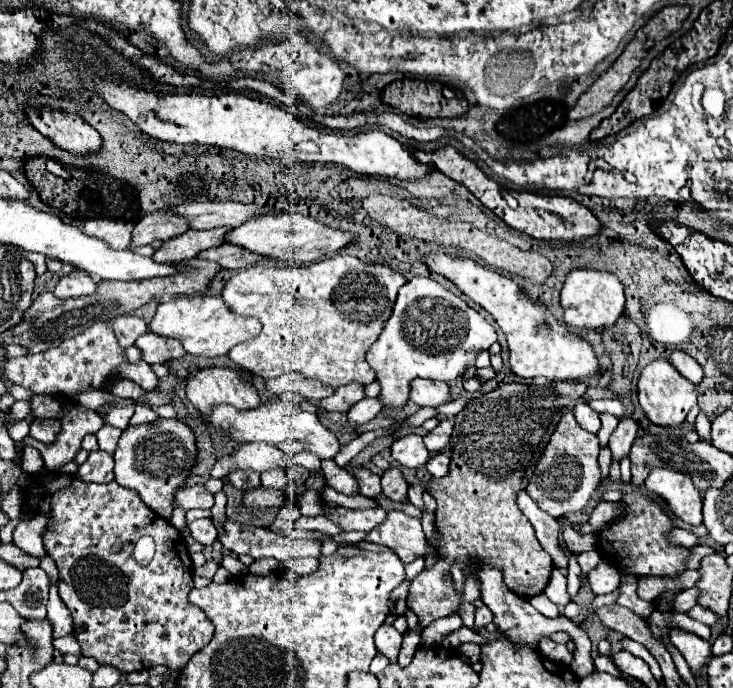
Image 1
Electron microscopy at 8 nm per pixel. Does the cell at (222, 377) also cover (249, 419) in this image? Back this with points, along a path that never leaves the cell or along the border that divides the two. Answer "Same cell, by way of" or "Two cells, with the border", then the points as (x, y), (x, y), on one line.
Two cells, with the border (207, 419), (209, 413), (212, 413), (216, 406), (222, 404), (230, 405), (243, 411), (253, 410), (261, 404)

